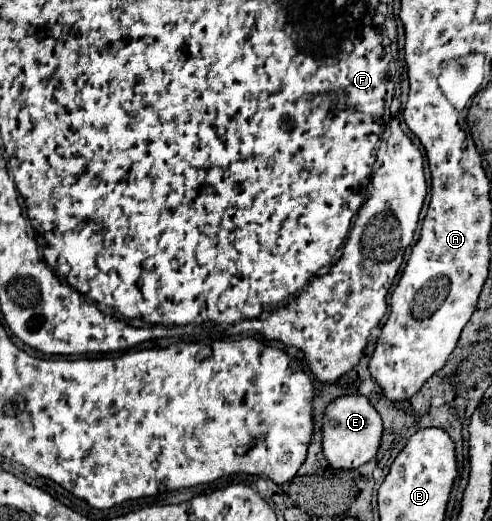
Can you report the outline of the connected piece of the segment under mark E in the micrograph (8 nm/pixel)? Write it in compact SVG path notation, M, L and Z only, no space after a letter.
M345 395L341 399L335 399L325 407L323 413L323 459L335 467L335 469L357 469L363 463L371 461L379 449L383 423L375 407L369 403L369 399L361 395Z

